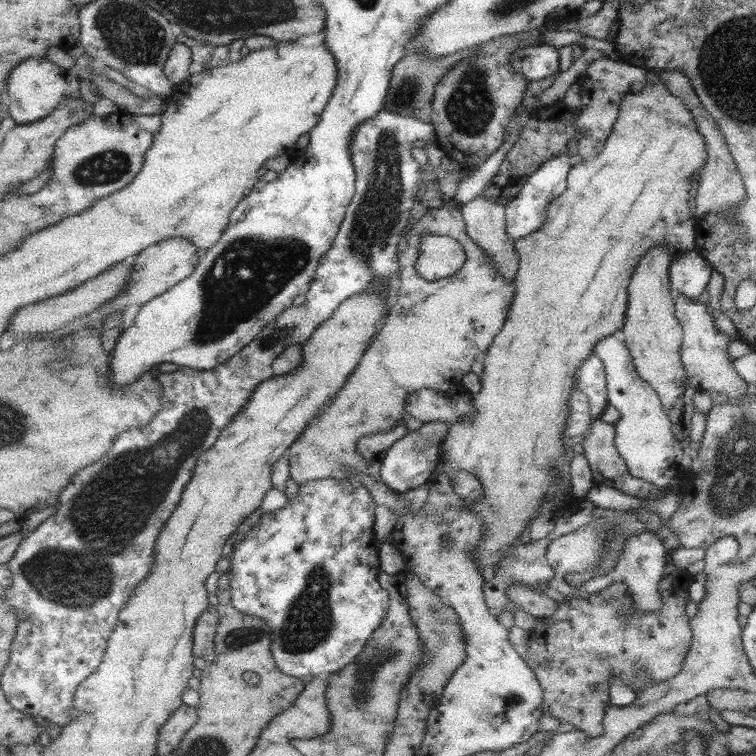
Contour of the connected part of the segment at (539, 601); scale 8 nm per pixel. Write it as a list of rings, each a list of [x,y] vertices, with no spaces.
[[[513,584],[513,586],[507,588],[507,596],[526,614],[535,618],[551,616],[558,605],[555,600],[541,593],[532,592],[530,589],[523,588],[518,584]]]

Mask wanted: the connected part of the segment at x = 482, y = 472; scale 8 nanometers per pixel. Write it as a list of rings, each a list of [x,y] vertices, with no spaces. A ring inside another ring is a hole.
[[[647,72],[646,78],[648,78],[648,83],[643,83],[638,93],[633,94],[629,92],[621,99],[618,106],[618,115],[611,127],[611,132],[605,138],[603,148],[591,159],[585,161],[574,160],[571,163],[571,168],[568,169],[566,176],[566,187],[559,196],[547,203],[543,222],[528,235],[514,241],[515,253],[520,258],[519,270],[515,280],[513,280],[516,295],[505,326],[490,345],[490,350],[482,357],[484,372],[480,377],[481,388],[476,396],[472,398],[472,402],[475,404],[475,408],[477,408],[477,415],[473,417],[473,414],[471,414],[471,417],[465,417],[462,422],[450,427],[446,440],[442,443],[442,454],[446,456],[446,461],[441,460],[439,462],[438,469],[427,483],[428,497],[425,506],[422,507],[422,514],[442,516],[443,522],[453,522],[460,517],[460,512],[464,510],[464,506],[470,506],[471,510],[478,512],[482,516],[486,526],[486,537],[474,550],[474,557],[478,560],[478,567],[482,570],[487,582],[495,578],[502,565],[502,560],[506,558],[506,554],[512,549],[512,545],[516,544],[518,542],[517,538],[520,538],[525,529],[529,528],[531,516],[537,512],[537,508],[541,504],[541,498],[545,496],[545,492],[551,486],[551,478],[553,478],[551,476],[551,466],[557,462],[557,458],[559,458],[559,454],[563,450],[561,432],[564,432],[564,428],[566,428],[567,399],[569,399],[569,394],[576,388],[575,372],[585,362],[585,358],[592,354],[592,350],[599,340],[612,335],[615,330],[622,327],[627,307],[628,282],[637,261],[646,253],[649,247],[657,245],[663,245],[668,248],[671,260],[694,248],[696,220],[687,207],[687,197],[689,196],[687,191],[689,190],[691,174],[698,172],[705,162],[705,142],[703,142],[701,134],[697,132],[698,130],[691,113],[678,98],[675,98],[675,95],[672,95],[666,89],[664,80],[660,79],[655,73],[649,72]],[[449,471],[469,471],[477,475],[477,479],[483,485],[483,496],[474,503],[469,499],[464,499],[451,486],[451,480],[449,480],[449,474],[447,474]]]

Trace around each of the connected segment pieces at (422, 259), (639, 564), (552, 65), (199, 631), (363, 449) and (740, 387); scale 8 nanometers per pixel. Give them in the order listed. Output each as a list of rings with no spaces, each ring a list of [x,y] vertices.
[[[426,234],[421,239],[416,269],[423,278],[433,282],[459,272],[467,257],[458,240],[447,235]]]
[[[649,531],[632,534],[626,538],[622,552],[620,552],[617,562],[612,566],[610,572],[586,580],[575,591],[577,591],[579,598],[587,598],[589,595],[607,588],[614,582],[622,582],[627,587],[630,598],[632,598],[632,610],[636,610],[637,613],[651,613],[662,606],[658,584],[659,579],[663,576],[663,567],[668,559],[668,554],[656,533]]]
[[[533,45],[512,52],[512,65],[527,80],[547,84],[547,76],[557,72],[557,50],[549,45]]]
[[[210,605],[208,610],[199,618],[194,630],[194,656],[205,662],[218,660],[215,637],[220,625],[218,607]]]
[[[404,420],[398,422],[394,428],[390,430],[384,430],[383,432],[376,432],[369,436],[364,436],[362,440],[358,442],[358,451],[371,463],[382,461],[386,452],[395,444],[405,437],[407,433],[407,426]]]
[[[677,293],[674,296],[674,317],[682,328],[679,358],[689,385],[696,390],[725,394],[729,404],[739,405],[738,400],[747,398],[748,393],[746,383],[735,374],[731,366],[733,361],[727,354],[727,345],[733,340],[727,338],[725,334],[719,334],[719,331],[714,328],[714,322],[707,306],[696,303],[695,300],[689,300],[682,294]]]

